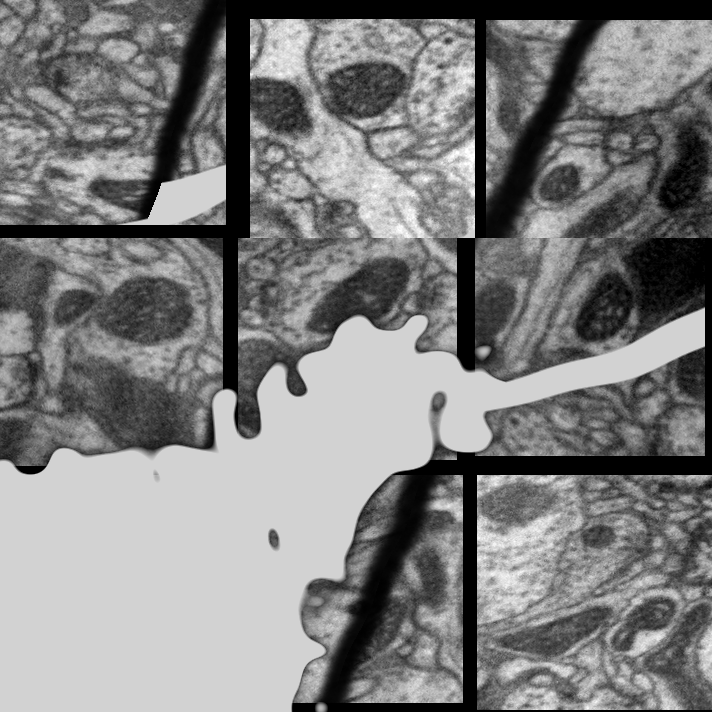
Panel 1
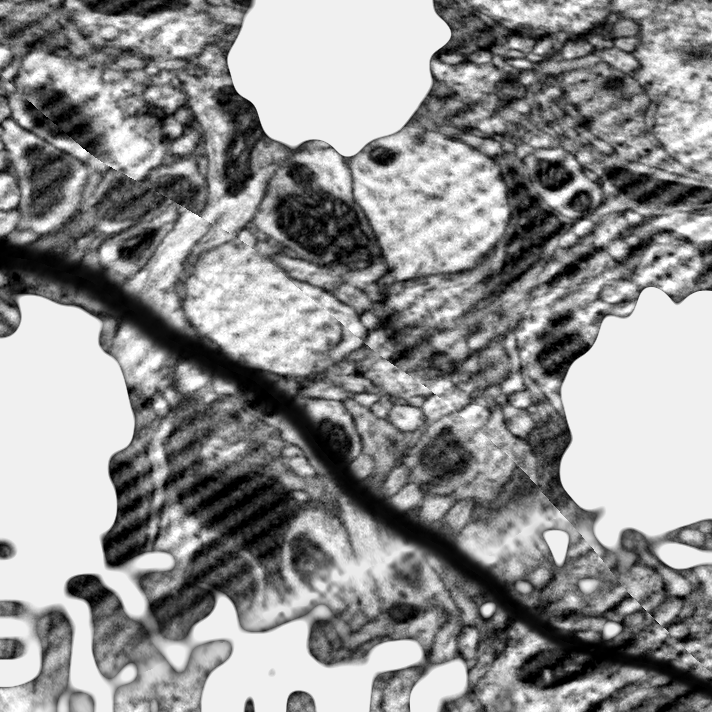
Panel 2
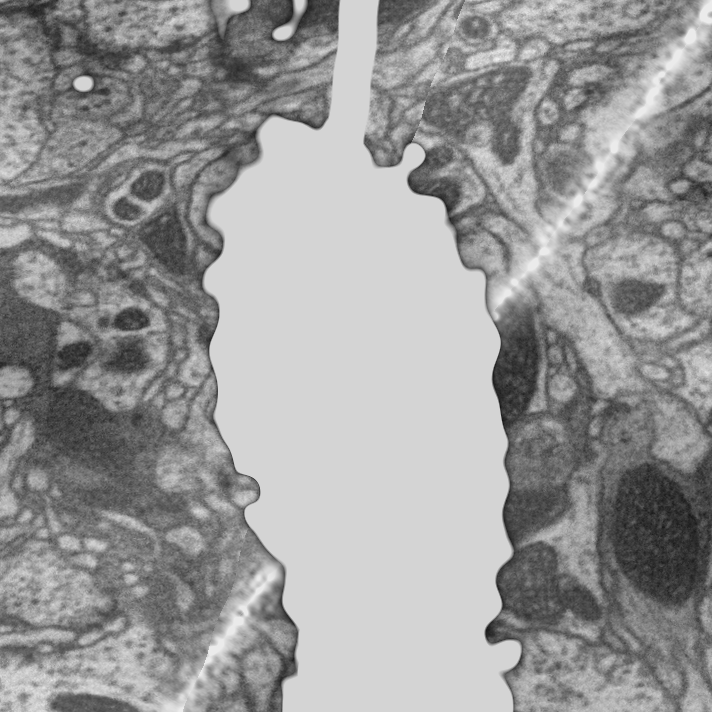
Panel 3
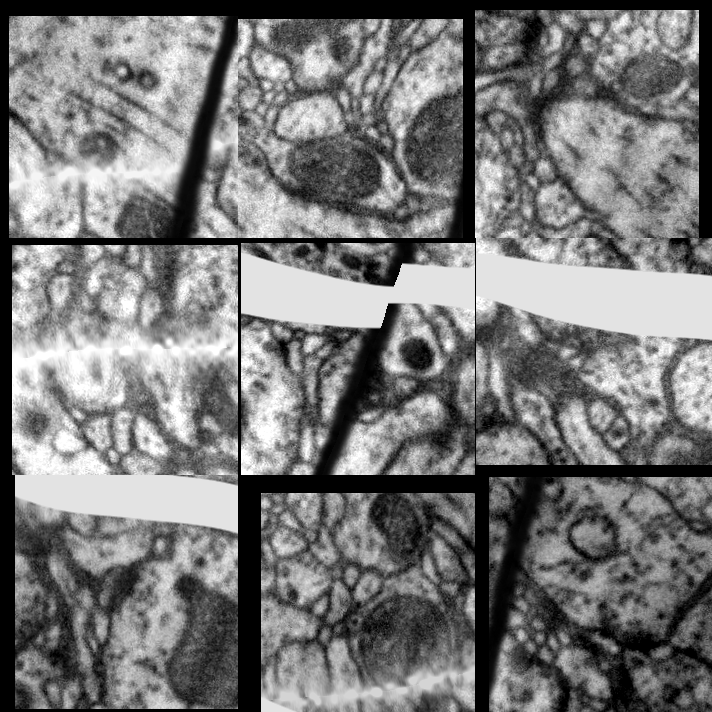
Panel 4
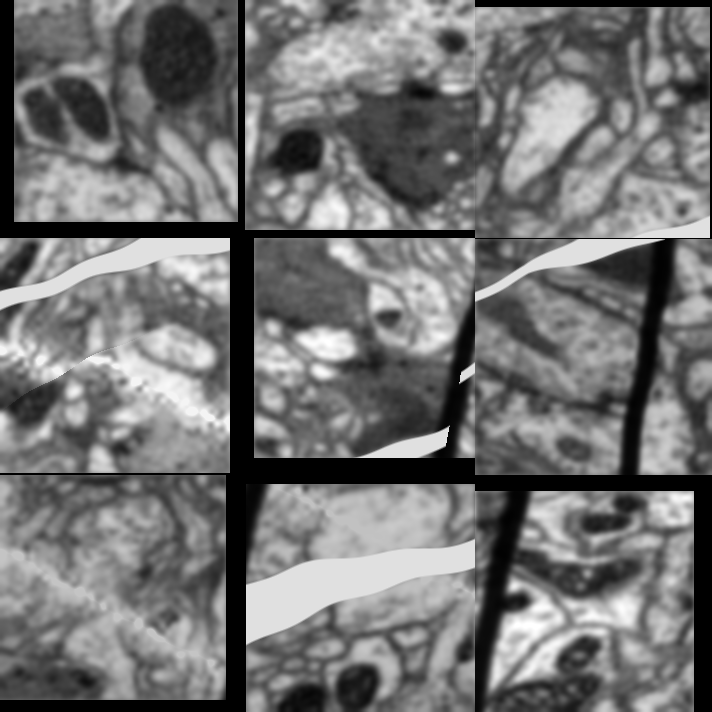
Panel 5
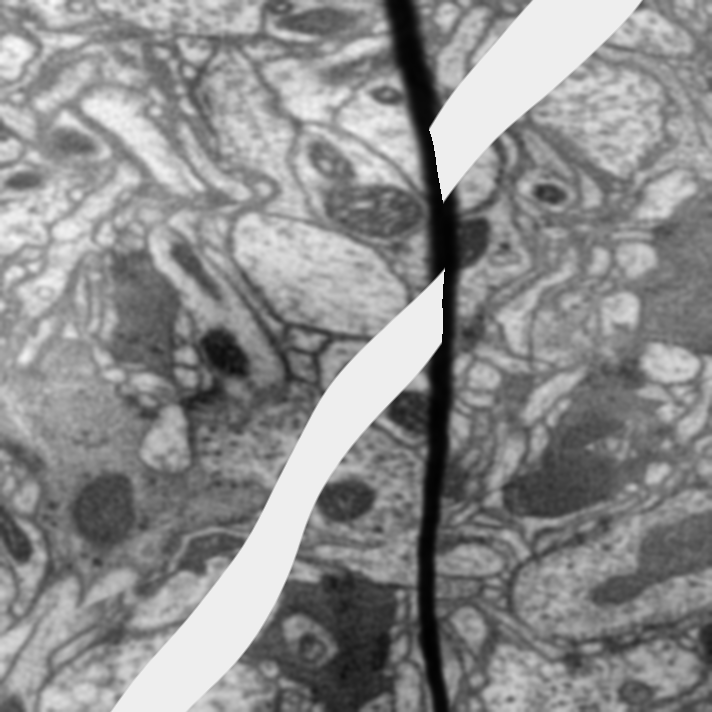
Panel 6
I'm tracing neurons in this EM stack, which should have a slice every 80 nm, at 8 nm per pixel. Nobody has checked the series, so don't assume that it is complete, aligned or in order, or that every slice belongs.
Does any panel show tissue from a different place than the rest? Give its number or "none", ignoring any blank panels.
4

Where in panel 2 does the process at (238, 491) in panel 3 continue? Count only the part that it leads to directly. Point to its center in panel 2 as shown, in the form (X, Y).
(409, 496)

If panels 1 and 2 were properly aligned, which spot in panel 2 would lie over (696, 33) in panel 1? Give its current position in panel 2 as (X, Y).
(213, 284)

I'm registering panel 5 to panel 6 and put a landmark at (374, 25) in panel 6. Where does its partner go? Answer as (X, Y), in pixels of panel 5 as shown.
(537, 528)

